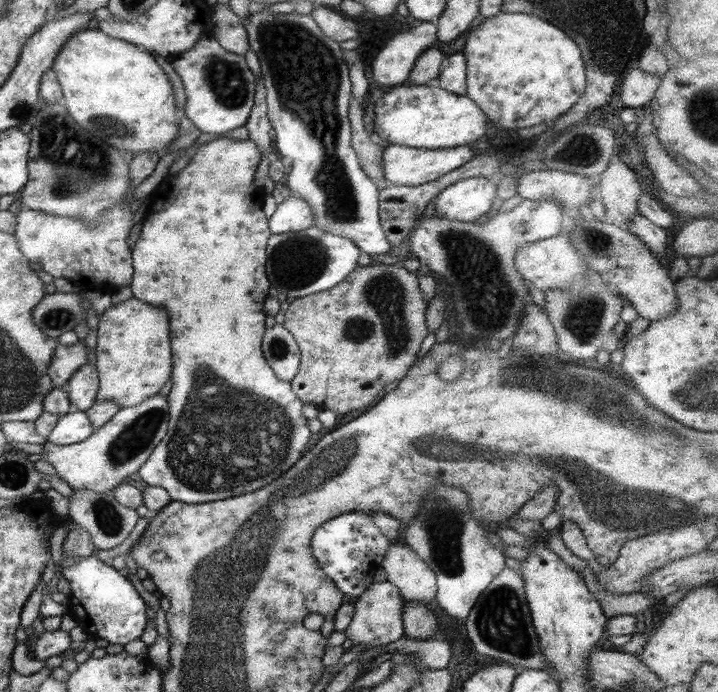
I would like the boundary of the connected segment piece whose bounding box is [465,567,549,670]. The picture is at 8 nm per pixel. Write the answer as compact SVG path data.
M504 567L478 597L467 621L466 634L476 652L505 660L510 664L520 664L526 669L549 670L545 666L548 662L543 660L539 638L531 620L525 582L518 569Z

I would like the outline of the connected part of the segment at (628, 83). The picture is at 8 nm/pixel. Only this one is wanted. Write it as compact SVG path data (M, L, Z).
M642 70L630 72L622 82L621 101L626 107L644 108L651 103L661 78Z

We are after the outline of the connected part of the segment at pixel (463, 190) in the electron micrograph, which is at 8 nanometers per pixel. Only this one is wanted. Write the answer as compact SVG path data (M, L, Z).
M486 177L458 180L435 196L434 210L440 217L460 222L485 218L497 197L497 182Z

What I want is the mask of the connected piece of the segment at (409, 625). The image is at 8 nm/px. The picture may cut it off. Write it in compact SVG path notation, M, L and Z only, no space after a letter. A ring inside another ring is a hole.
M404 600L402 612L403 629L409 638L419 638L420 641L432 639L436 629L440 628L438 620L426 604Z

